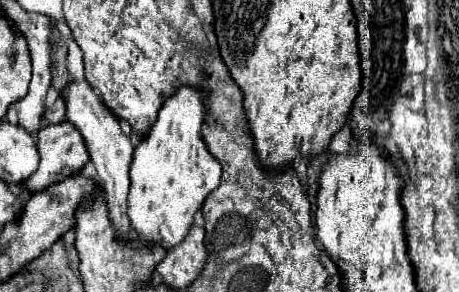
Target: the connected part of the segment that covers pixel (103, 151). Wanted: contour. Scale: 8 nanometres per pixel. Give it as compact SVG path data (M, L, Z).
M71 82L63 88L61 96L67 104L67 120L79 128L85 138L87 150L91 154L91 162L97 168L97 176L105 190L105 200L109 208L109 218L117 230L117 238L125 244L131 240L131 226L127 220L127 194L129 194L129 164L133 156L133 144L127 134L123 134L119 120L103 106L95 90L83 82Z

